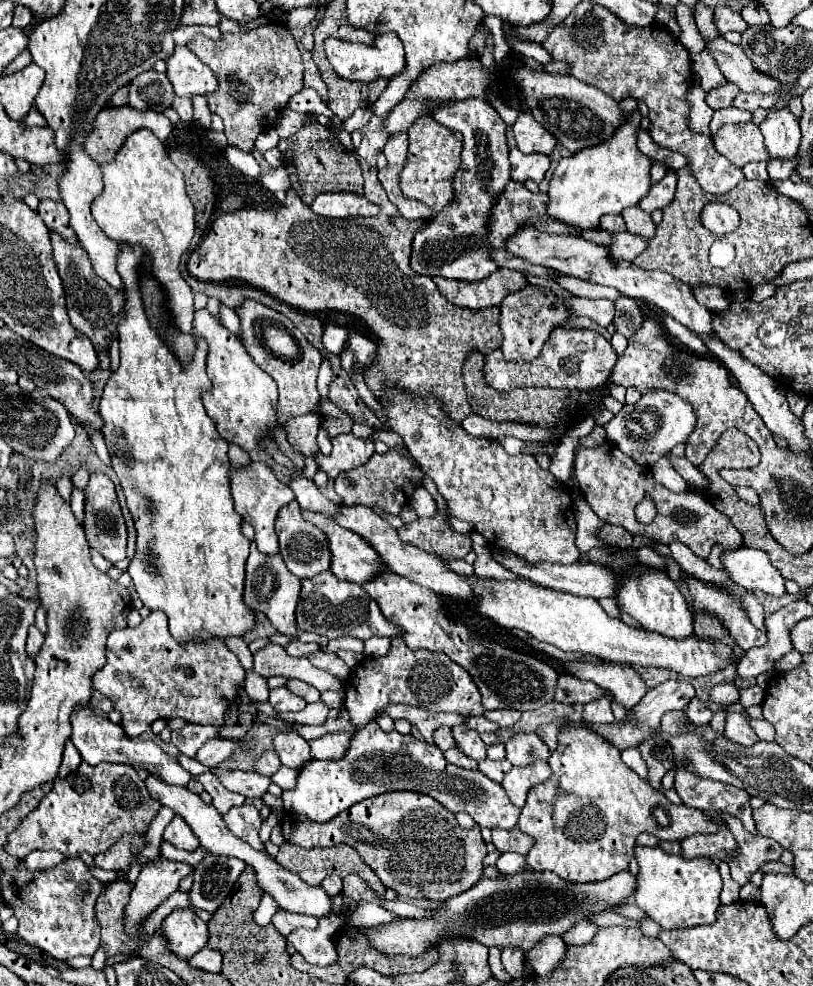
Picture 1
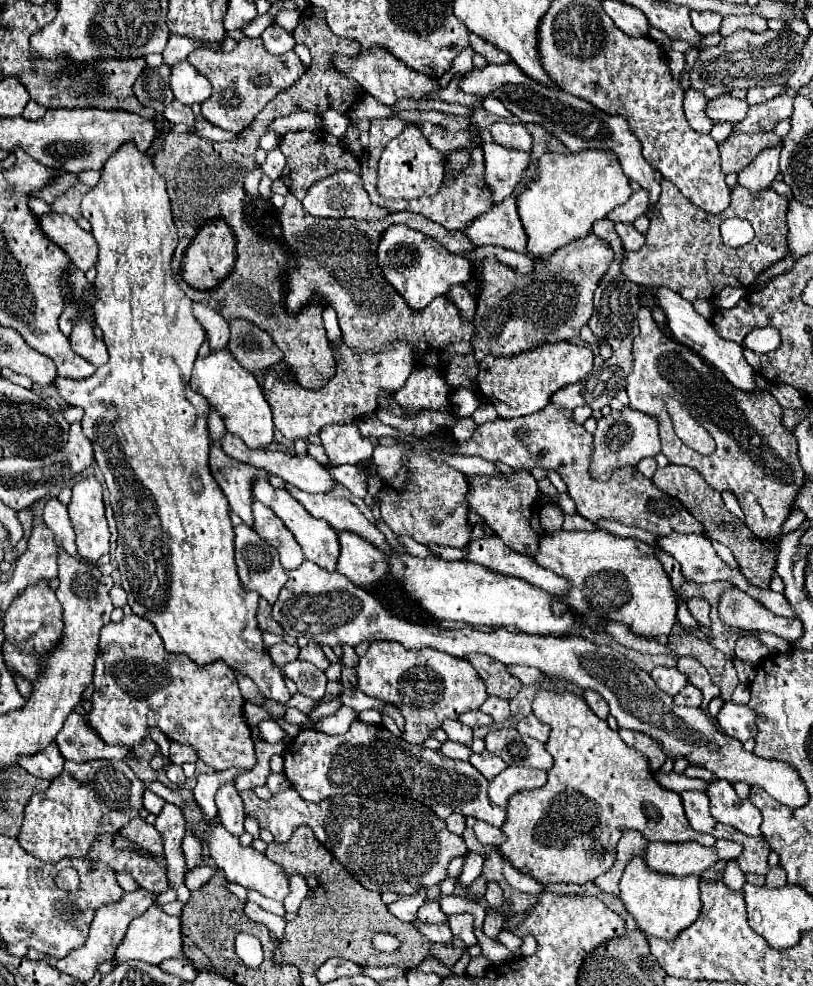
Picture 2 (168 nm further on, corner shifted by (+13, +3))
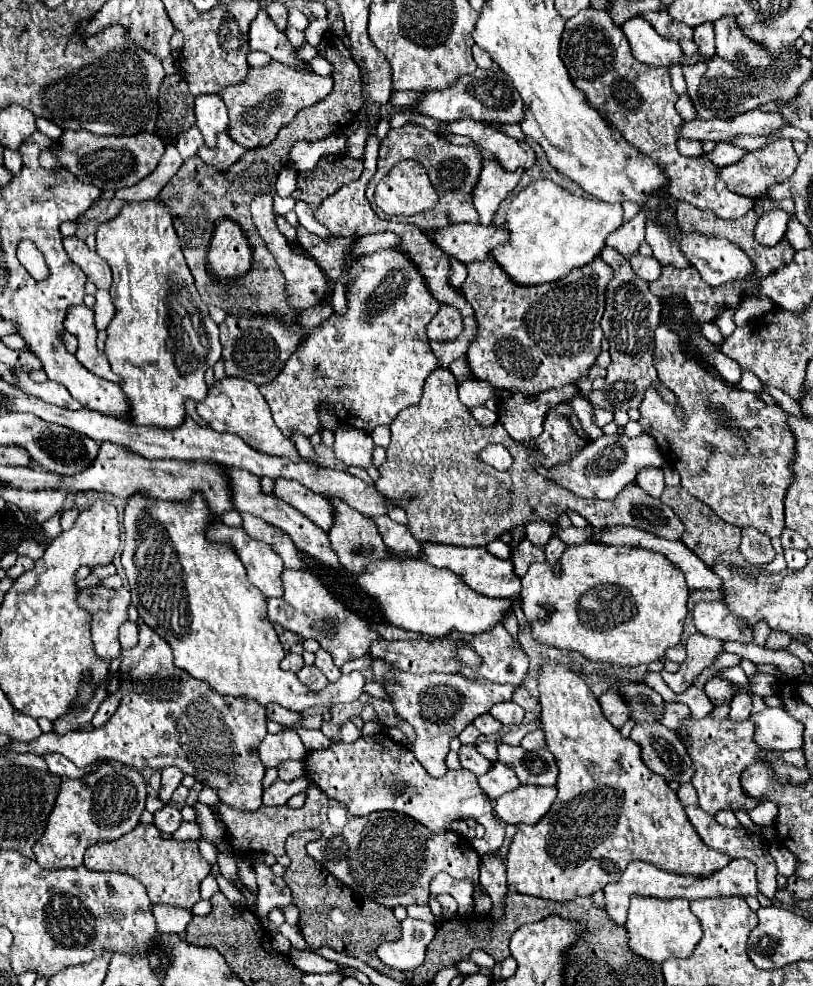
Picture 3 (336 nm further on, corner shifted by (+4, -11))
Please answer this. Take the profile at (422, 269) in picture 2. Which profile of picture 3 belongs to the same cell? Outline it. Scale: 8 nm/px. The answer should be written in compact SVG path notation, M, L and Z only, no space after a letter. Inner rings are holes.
M394 248L378 250L370 256L356 260L348 272L350 282L346 284L346 312L332 312L300 342L298 350L288 358L280 374L272 382L260 386L260 392L272 410L276 426L288 438L292 430L298 430L306 436L322 430L322 424L316 416L316 406L320 402L334 406L340 424L366 430L368 434L380 424L390 426L402 408L408 408L420 400L426 378L436 368L440 368L440 362L430 346L426 346L422 338L414 338L414 334L426 336L426 326L430 318L434 318L434 314L438 312L440 304L434 302L430 294L426 294L426 286L422 286L422 278L418 278L418 270L410 266L406 254Z

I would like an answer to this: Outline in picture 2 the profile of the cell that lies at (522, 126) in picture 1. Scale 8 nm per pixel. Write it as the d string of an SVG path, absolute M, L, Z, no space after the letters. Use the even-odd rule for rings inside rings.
M495 122L491 126L491 134L497 144L509 148L509 150L521 150L521 152L531 152L531 134L525 130L523 124L513 122Z

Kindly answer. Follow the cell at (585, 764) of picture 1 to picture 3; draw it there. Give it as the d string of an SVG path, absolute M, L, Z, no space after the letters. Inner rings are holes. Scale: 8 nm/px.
M542 664L538 672L544 740L548 750L556 756L560 768L556 784L558 798L546 818L532 826L518 826L506 856L508 888L544 900L570 902L576 896L590 896L606 884L616 882L626 866L640 858L660 870L696 878L706 878L728 866L732 862L728 854L708 848L698 838L682 810L682 804L678 802L676 792L668 788L666 780L646 770L640 758L640 746L630 738L622 738L620 732L606 722L600 704L586 682L564 664Z

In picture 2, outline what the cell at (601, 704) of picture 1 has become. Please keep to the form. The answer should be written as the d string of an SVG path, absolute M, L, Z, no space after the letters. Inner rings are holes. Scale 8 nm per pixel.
M585 690L583 698L585 698L585 702L589 704L589 708L591 708L599 718L603 718L603 720L607 718L607 714L609 714L609 706L605 704L605 700L603 700L601 694L597 694L597 692L593 692L593 690Z

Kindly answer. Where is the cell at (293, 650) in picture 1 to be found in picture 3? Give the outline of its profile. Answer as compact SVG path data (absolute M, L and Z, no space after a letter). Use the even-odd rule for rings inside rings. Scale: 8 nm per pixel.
M288 652L286 658L284 658L282 664L280 664L280 668L286 670L286 672L298 672L302 666L304 666L302 656L300 656L300 654L292 654L292 652Z

